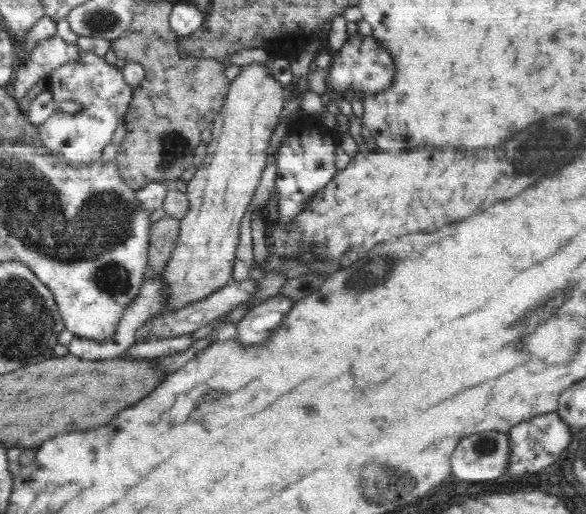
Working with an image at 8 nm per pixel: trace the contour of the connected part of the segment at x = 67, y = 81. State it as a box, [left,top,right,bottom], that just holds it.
[36,50,134,167]

